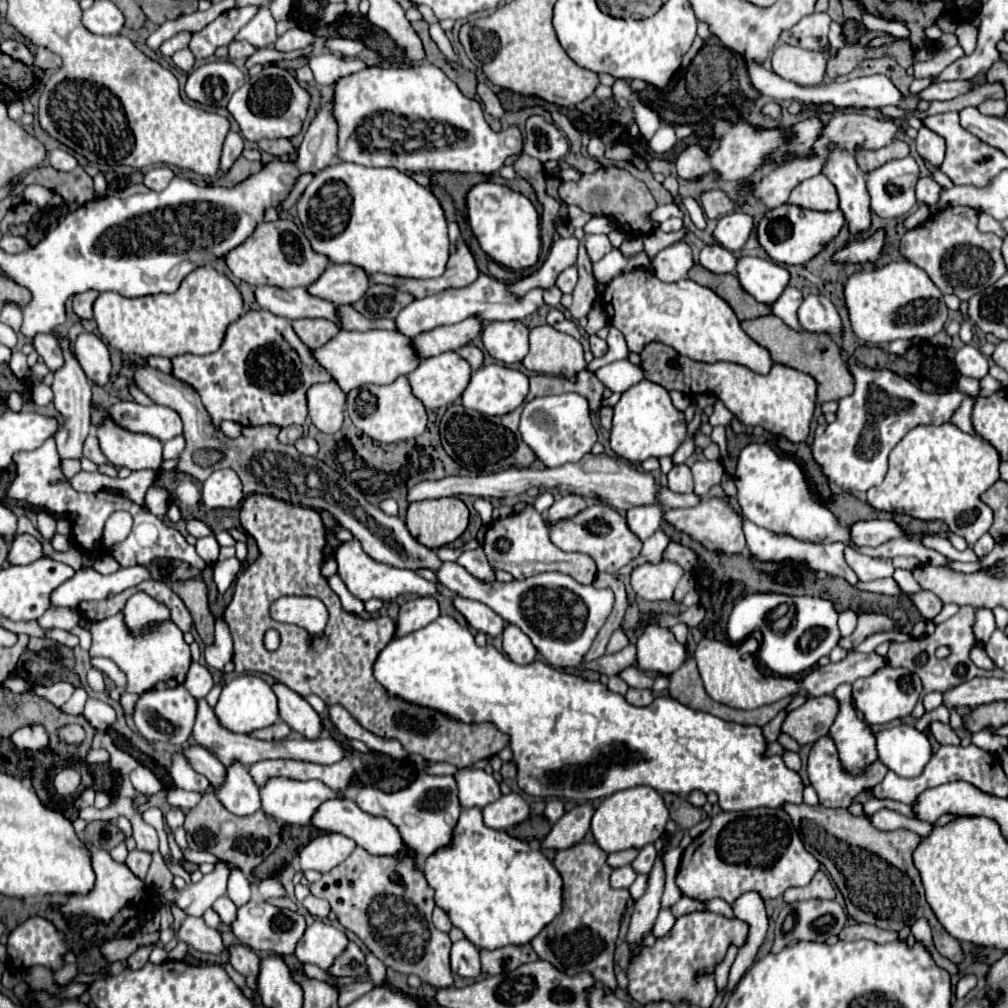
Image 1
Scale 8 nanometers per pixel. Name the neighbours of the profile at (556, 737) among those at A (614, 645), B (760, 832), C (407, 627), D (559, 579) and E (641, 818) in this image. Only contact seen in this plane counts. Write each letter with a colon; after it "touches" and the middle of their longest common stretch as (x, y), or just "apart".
A: apart
B: touches (751, 809)
C: touches (417, 629)
D: touches (552, 666)
E: touches (631, 787)

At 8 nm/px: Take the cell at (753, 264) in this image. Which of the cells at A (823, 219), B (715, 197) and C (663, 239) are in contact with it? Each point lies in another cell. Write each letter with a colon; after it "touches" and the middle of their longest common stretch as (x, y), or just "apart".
A: touches (776, 262)
B: apart
C: apart

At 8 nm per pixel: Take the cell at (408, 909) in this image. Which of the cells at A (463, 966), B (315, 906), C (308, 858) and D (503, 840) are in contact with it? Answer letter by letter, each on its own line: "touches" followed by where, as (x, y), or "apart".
A: touches (449, 960)
B: touches (323, 898)
C: touches (341, 861)
D: touches (427, 883)

